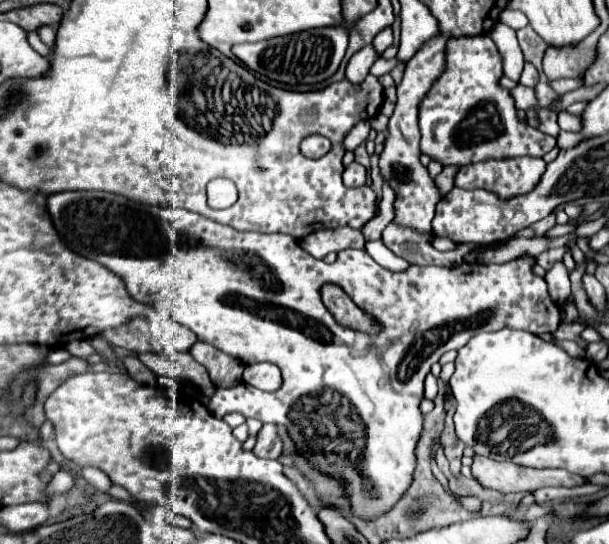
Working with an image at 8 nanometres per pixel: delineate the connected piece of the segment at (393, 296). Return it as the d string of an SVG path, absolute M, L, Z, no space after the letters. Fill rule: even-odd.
M63 191L63 193L53 193L47 199L47 209L51 213L51 219L55 223L55 229L61 235L61 239L73 251L77 251L79 255L95 259L101 265L105 265L107 269L111 269L115 275L119 275L125 281L125 287L133 295L133 299L137 299L139 303L145 303L145 305L149 305L149 301L153 301L153 303L167 303L171 313L173 313L173 319L177 323L189 327L201 341L221 349L227 355L239 357L244 364L254 363L254 361L255 363L269 361L273 365L279 365L279 369L283 373L281 389L275 391L275 393L267 393L267 399L259 399L259 403L255 403L255 415L251 415L251 417L255 417L255 419L259 419L263 423L285 425L289 435L293 437L293 441L297 441L299 453L305 459L315 463L319 469L331 473L333 477L339 477L339 479L345 481L349 499L353 503L353 511L359 517L363 517L363 519L373 519L373 517L385 513L403 495L403 491L407 491L407 487L413 481L415 445L417 445L421 429L423 429L423 415L419 411L419 403L423 401L423 381L425 381L431 365L437 363L443 353L447 353L449 349L463 347L479 331L499 331L503 327L509 327L509 329L521 329L521 331L529 331L533 335L541 335L541 333L555 333L557 327L559 327L557 303L549 297L549 293L545 289L545 279L533 275L531 267L533 267L535 259L531 259L531 257L521 257L521 259L515 259L515 261L509 261L509 263L503 263L503 265L479 265L479 263L461 263L457 267L419 267L419 265L413 265L411 269L407 269L403 273L393 273L393 271L381 267L379 263L375 263L371 259L371 255L367 251L363 251L363 249L343 249L343 251L337 253L337 261L329 265L325 261L313 259L289 235L281 235L281 233L277 233L277 235L243 233L243 231L235 231L235 229L231 229L227 225L221 225L221 223L217 223L213 219L207 219L203 215L197 215L197 213L191 213L191 211L185 211L185 209L143 205L143 203L131 201L131 199L123 197L123 195L107 193L107 191ZM325 283L339 285L347 295L351 295L355 305L359 309L363 309L365 313L369 313L379 325L383 325L383 329L377 335L367 335L367 333L361 333L361 331L355 331L355 329L339 325L333 319L333 315L329 313L329 309L323 305L323 301L321 301L321 287Z

